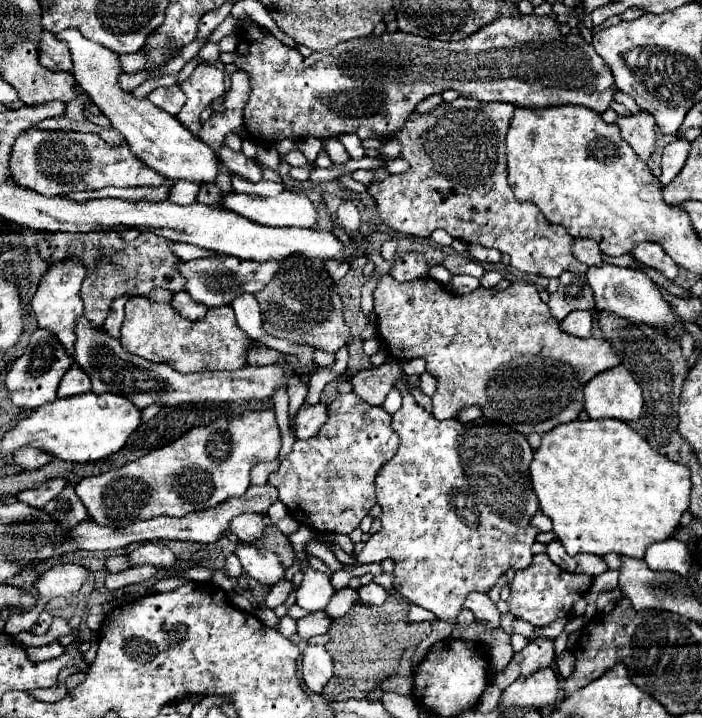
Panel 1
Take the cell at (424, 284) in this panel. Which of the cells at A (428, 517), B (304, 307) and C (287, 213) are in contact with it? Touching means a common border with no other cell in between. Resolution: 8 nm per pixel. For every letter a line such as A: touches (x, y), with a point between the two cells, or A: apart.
A: touches (505, 424)
B: apart
C: apart

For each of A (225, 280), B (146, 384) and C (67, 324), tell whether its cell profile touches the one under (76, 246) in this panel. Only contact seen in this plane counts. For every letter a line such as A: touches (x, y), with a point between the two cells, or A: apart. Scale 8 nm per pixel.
A: touches (180, 275)
B: touches (91, 321)
C: touches (82, 280)

